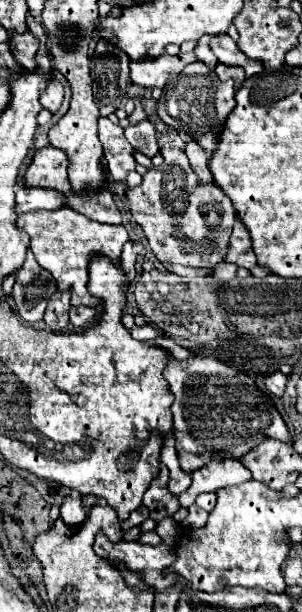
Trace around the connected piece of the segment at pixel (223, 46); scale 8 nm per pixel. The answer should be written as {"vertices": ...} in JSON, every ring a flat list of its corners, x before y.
{"vertices":[[219,34,211,40,211,50,215,52,217,60,221,64,229,64,229,66,241,66,245,70,247,76,253,76,257,72,261,72,261,64,259,62,253,62,249,60,239,48,237,44,233,42,233,38,229,38,227,34]]}

